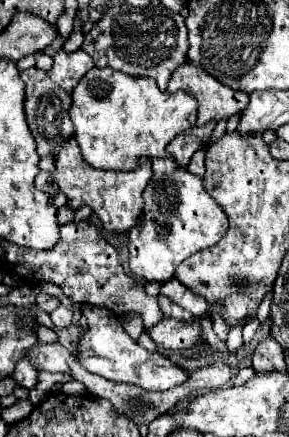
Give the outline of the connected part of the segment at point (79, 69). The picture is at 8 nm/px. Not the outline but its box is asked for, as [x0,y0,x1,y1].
[48,50,94,92]

